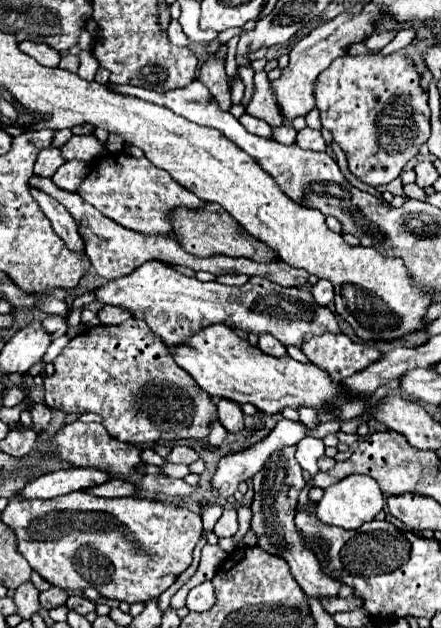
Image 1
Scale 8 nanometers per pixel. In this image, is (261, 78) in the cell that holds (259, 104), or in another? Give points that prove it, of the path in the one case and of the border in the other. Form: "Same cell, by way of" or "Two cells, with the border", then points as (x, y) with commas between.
Same cell, by way of (262, 91)

